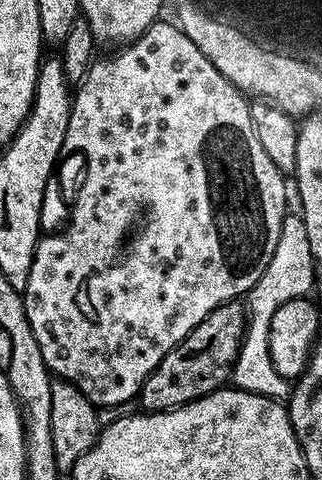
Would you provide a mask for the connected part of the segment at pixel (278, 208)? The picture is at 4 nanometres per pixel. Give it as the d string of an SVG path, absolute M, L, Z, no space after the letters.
M164 22L151 23L139 37L132 40L130 45L124 45L113 50L116 52L113 55L106 56L105 59L97 58L90 65L84 80L75 88L72 96L72 108L70 109L70 121L66 125L63 154L65 156L72 155L77 151L84 158L84 180L80 183L80 192L76 195L76 204L72 207L72 216L68 219L68 228L61 235L45 234L37 243L34 261L30 265L30 281L26 281L26 289L22 292L26 321L30 321L30 329L34 331L34 338L38 341L38 349L42 349L42 361L46 361L48 370L52 372L56 379L65 379L67 383L72 383L90 402L95 403L97 408L100 409L106 407L119 408L120 403L128 403L131 399L133 402L139 396L142 385L150 377L150 373L154 373L154 369L160 364L162 357L166 357L166 353L170 353L170 349L177 347L211 311L218 309L218 305L231 303L247 296L252 286L258 281L258 277L262 277L266 265L270 265L270 257L274 257L274 245L278 245L278 237L284 224L286 214L284 206L288 203L288 191L290 195L289 184L288 187L284 184L285 172L279 171L274 165L274 161L270 161L270 157L266 157L266 153L258 141L258 133L254 133L254 125L250 121L249 100L229 79L222 77L222 73L218 73L218 69L214 69L214 65L210 65L210 61L206 61L206 57L202 57L202 53L198 53L198 45L194 45L194 41L190 41L190 37L186 37L186 33L182 33L182 29L176 26L175 22Z

